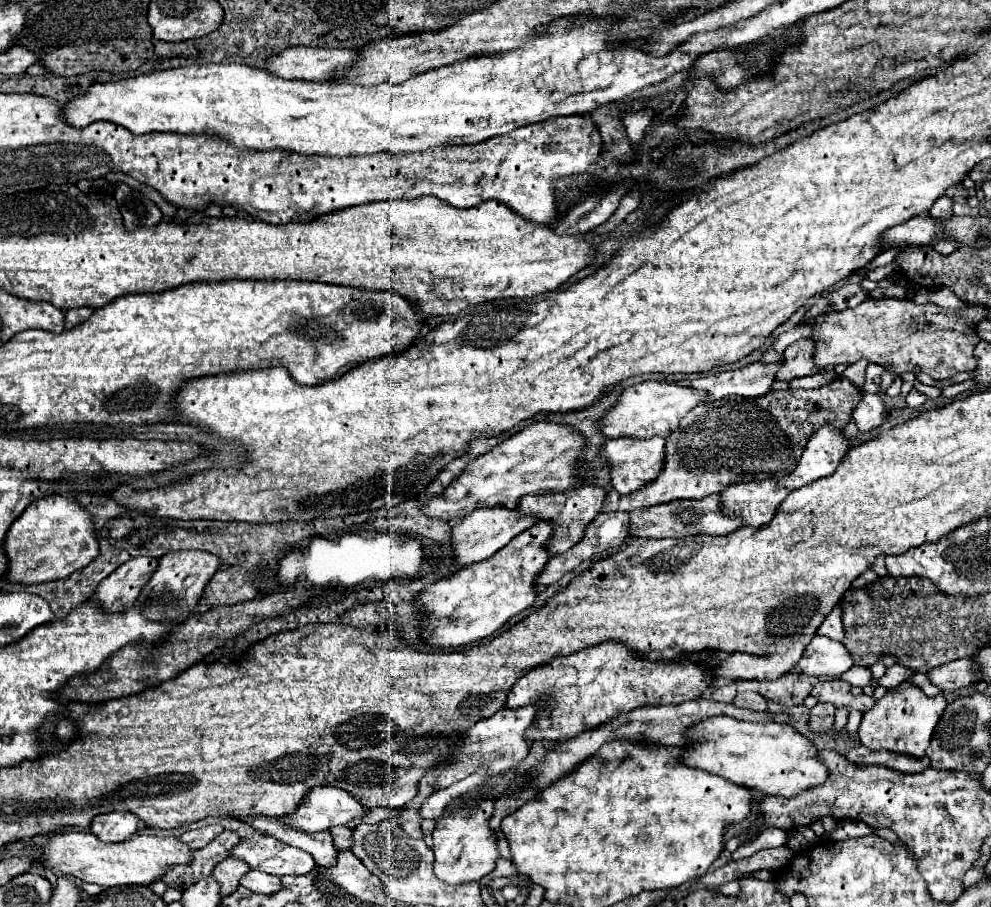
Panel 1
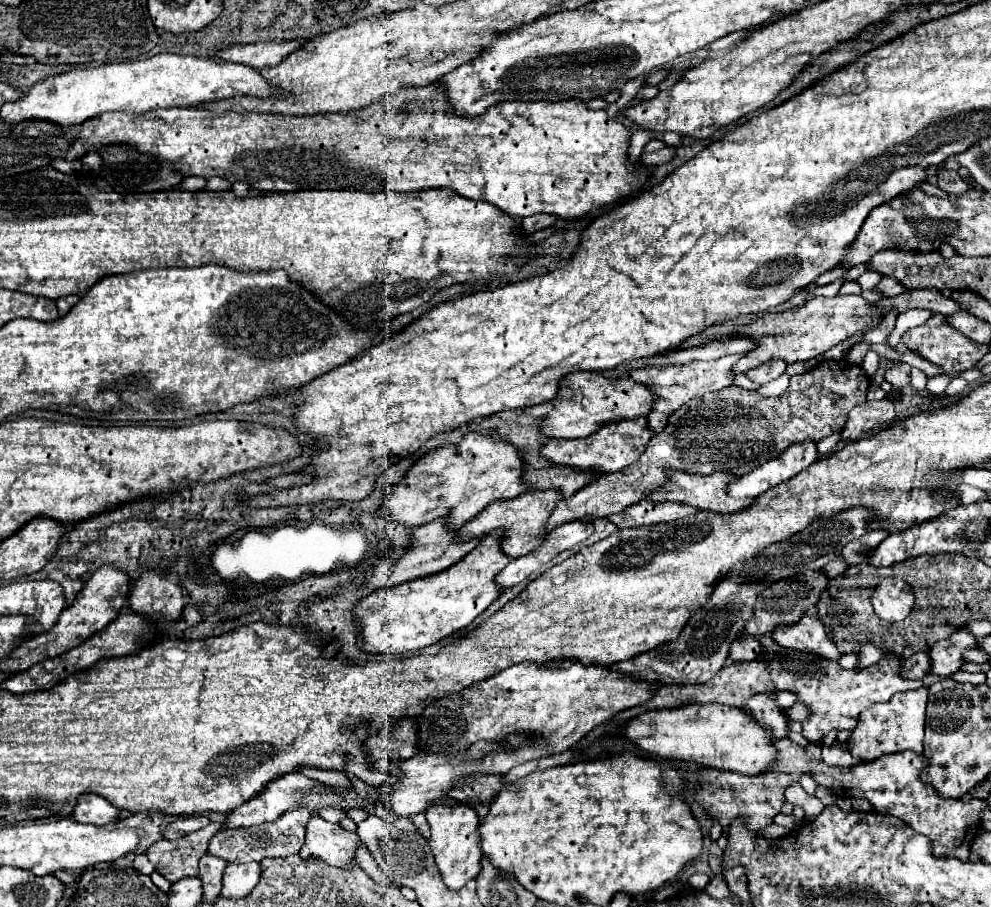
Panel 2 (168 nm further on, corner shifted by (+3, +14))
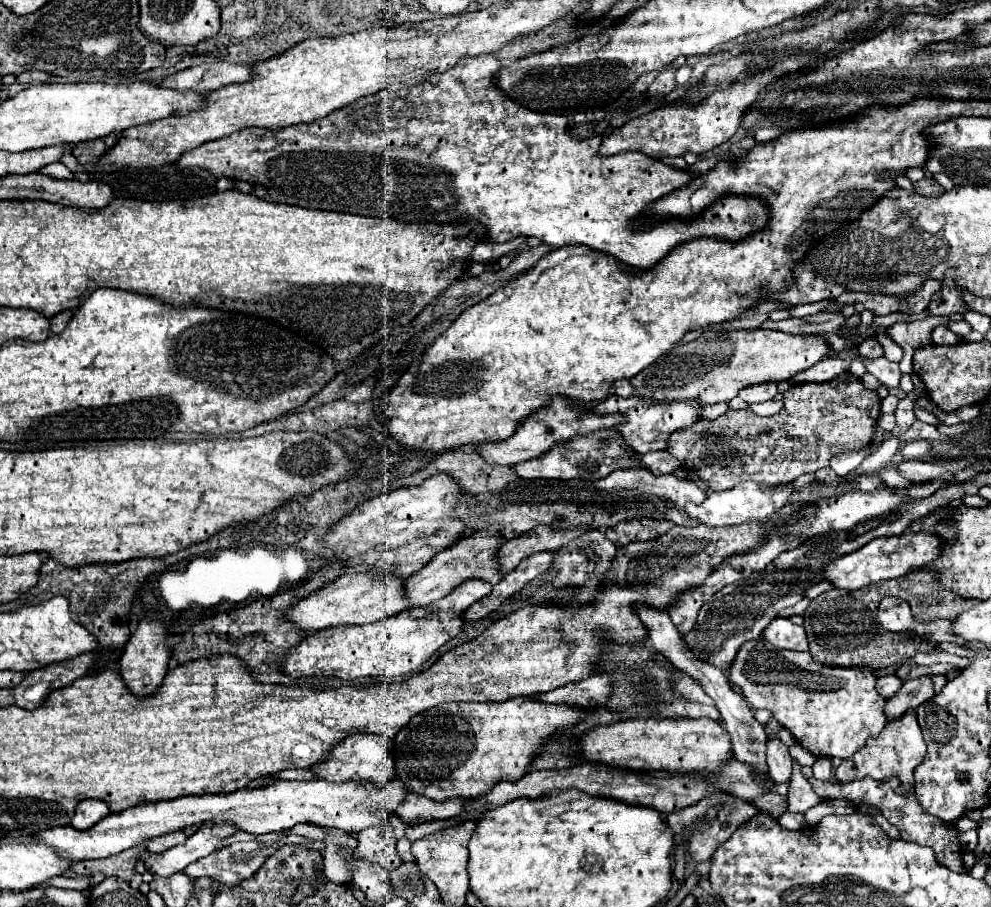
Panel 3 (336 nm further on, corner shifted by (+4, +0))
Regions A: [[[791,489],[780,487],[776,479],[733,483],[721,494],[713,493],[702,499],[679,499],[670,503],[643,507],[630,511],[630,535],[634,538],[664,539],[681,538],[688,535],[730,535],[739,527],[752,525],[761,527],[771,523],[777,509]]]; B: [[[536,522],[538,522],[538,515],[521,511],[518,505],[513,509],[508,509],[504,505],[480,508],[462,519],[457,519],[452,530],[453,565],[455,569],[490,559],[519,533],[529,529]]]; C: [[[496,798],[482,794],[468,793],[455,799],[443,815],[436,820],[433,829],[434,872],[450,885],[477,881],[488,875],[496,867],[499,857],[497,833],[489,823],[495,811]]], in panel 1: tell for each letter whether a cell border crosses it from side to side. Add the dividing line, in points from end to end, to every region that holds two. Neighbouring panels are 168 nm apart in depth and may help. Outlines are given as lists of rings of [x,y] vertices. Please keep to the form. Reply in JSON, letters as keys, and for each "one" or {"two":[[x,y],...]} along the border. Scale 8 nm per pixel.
{"A":{"two":[[721,494],[722,509],[727,514],[739,517],[744,523]]},"B":"one","C":"one"}

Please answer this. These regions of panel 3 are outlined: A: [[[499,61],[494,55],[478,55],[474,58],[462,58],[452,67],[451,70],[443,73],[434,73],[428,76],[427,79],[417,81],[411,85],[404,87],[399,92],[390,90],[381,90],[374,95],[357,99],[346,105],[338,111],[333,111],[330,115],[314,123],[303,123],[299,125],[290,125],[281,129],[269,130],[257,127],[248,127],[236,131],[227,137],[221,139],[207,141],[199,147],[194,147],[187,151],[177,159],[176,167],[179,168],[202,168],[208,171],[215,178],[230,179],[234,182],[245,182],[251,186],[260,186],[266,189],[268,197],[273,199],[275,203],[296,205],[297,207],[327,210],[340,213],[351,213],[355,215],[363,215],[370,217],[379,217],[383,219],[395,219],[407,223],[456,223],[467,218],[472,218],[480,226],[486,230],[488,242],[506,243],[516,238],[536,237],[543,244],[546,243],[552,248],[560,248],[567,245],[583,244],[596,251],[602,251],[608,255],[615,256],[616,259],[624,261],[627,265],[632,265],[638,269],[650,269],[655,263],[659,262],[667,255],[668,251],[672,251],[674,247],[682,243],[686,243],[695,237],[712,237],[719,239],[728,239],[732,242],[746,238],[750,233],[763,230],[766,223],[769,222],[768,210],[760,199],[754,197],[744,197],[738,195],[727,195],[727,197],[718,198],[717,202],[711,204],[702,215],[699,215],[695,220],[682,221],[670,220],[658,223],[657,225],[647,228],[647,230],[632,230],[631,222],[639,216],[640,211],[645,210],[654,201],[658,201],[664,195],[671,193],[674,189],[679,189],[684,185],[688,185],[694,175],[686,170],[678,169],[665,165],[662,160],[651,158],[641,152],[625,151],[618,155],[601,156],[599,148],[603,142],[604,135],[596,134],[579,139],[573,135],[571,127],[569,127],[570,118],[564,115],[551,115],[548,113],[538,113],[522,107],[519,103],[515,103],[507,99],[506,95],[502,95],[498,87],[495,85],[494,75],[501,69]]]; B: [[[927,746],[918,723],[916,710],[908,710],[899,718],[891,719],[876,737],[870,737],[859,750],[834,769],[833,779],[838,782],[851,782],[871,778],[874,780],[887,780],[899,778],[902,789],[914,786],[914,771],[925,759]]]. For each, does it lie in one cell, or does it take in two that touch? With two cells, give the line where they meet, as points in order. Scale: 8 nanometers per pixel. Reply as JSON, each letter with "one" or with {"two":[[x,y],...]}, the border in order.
{"A":"one","B":"one"}

